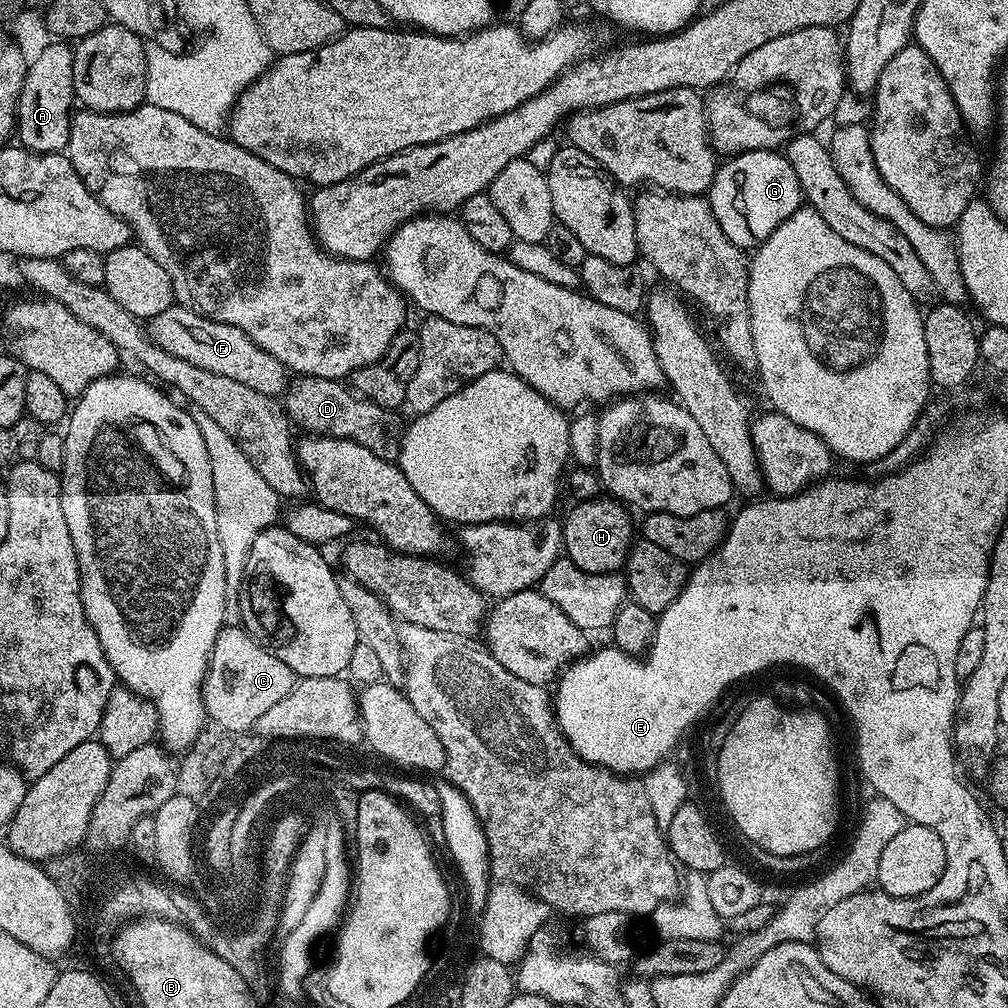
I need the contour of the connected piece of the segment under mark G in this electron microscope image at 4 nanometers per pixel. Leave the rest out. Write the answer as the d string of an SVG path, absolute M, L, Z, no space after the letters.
M780 150L738 152L725 160L728 161L717 167L706 199L714 210L714 218L718 218L718 226L722 226L722 234L726 234L734 246L755 250L778 230L782 221L801 208L798 174L794 174L794 166L790 166L787 155Z

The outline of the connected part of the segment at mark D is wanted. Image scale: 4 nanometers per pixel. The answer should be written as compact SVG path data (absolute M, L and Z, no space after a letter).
M297 375L289 383L283 397L282 407L291 423L297 429L314 436L333 436L343 440L358 442L358 446L366 446L370 454L378 454L378 458L395 461L400 454L400 440L404 436L404 428L395 411L391 408L383 408L374 402L370 402L365 396L358 396L347 383L338 380L327 380L317 376Z

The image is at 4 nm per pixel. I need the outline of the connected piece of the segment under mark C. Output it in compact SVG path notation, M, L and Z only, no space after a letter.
M242 626L239 628L221 628L218 638L212 647L212 653L208 659L208 672L204 675L204 685L202 686L202 698L204 699L204 714L210 721L213 720L220 728L225 728L225 733L239 734L247 733L249 729L255 725L258 718L262 718L262 714L266 714L266 710L270 710L270 706L275 706L278 702L282 702L282 698L286 698L286 694L290 694L290 690L296 685L298 677L295 672L290 670L290 666L286 666L286 662L281 662L280 659L274 658L274 654L270 654L270 650L266 650L259 644Z

